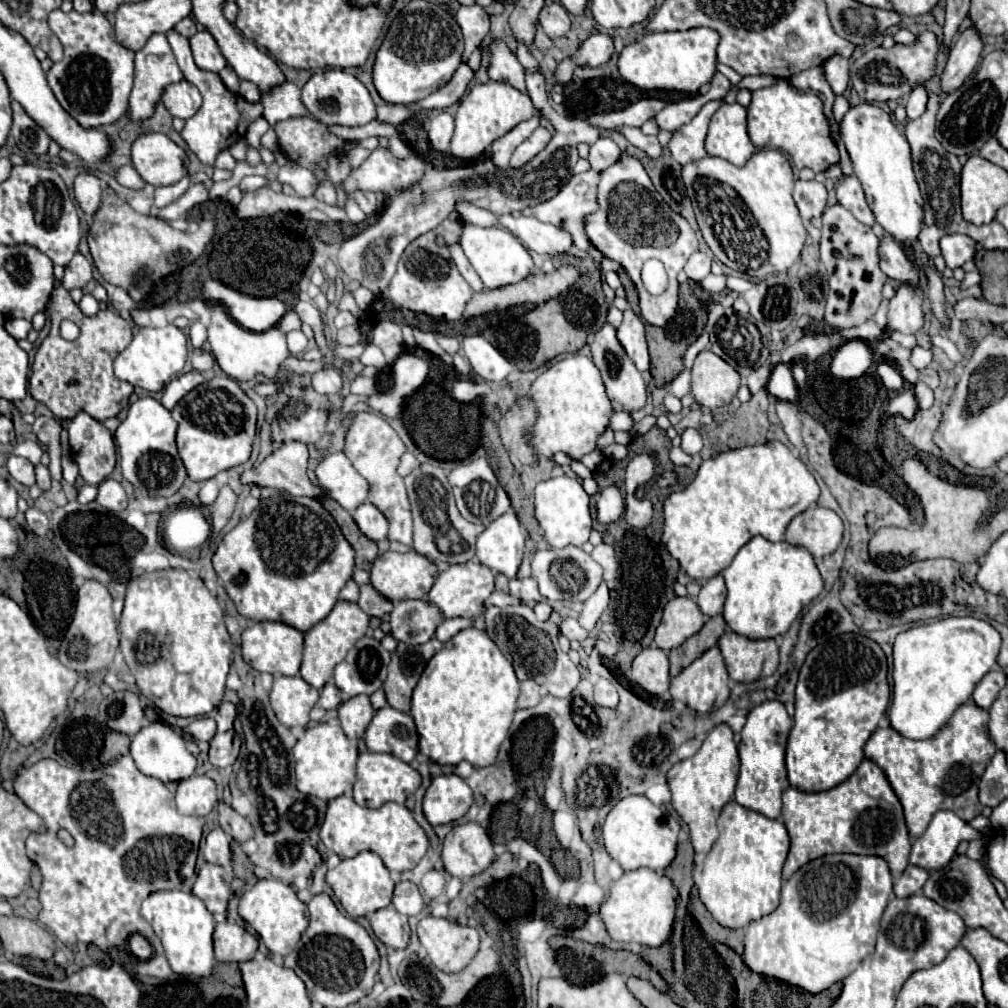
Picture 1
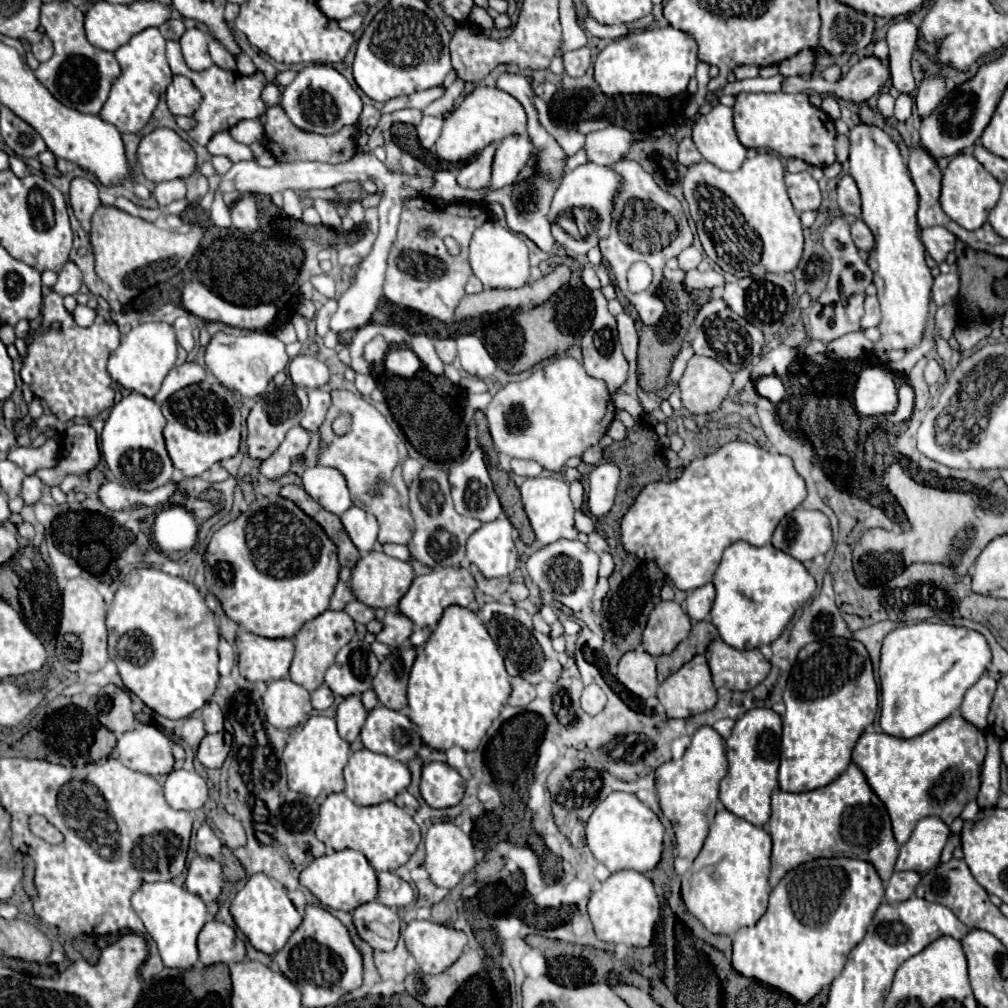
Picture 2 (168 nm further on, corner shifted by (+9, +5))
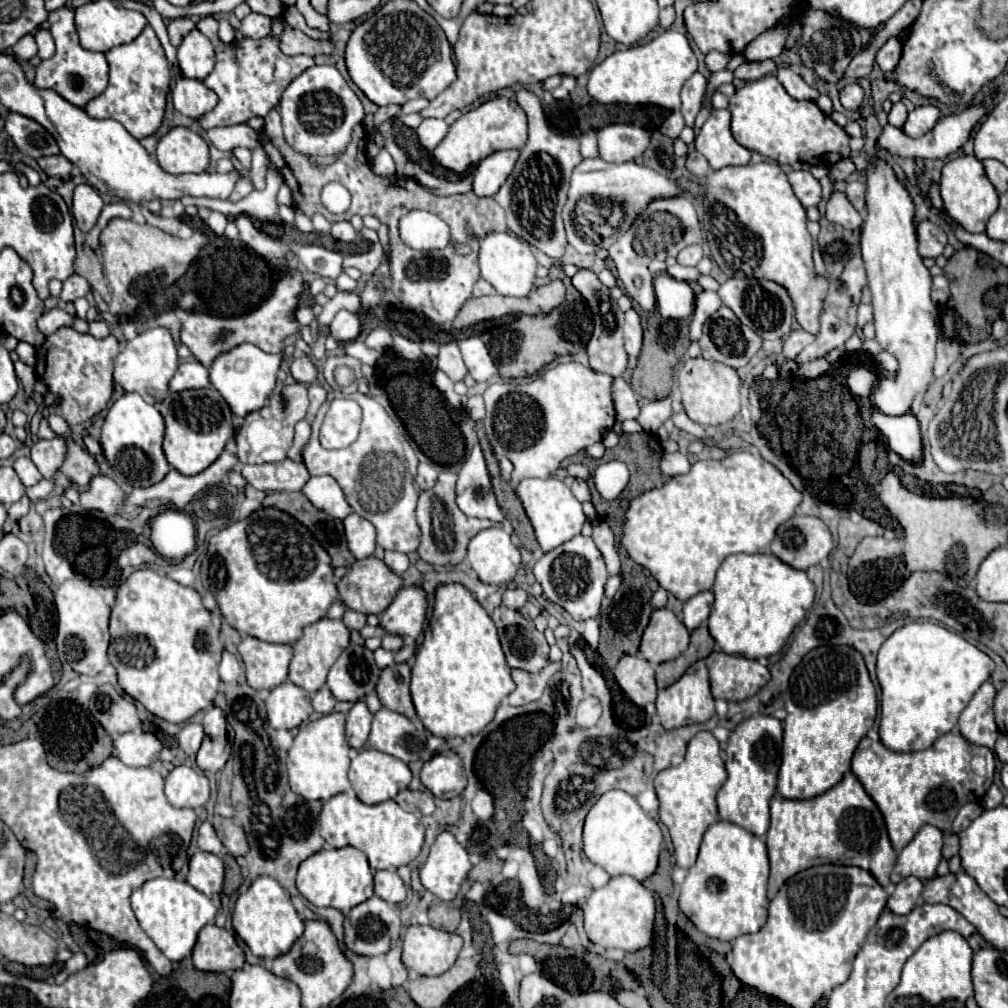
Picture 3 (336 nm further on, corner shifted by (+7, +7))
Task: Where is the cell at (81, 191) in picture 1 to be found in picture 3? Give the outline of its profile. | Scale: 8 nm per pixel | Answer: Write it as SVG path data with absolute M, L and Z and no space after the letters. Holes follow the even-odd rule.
M82 183L74 189L74 203L72 203L72 215L74 215L74 221L76 225L88 233L94 225L96 225L96 219L100 215L104 207L104 201L100 197L100 193L88 185L88 183Z

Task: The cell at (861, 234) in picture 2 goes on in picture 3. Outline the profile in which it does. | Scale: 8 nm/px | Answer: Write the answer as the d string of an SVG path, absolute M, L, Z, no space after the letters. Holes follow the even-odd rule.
M836 193L830 197L828 207L826 207L826 217L832 223L840 223L842 227L856 231L862 227L862 217L860 213L850 205L850 201L844 197L844 193Z

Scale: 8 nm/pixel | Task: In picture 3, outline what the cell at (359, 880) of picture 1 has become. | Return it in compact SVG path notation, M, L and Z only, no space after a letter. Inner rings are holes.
M356 847L322 849L302 861L296 887L316 907L336 907L348 915L352 907L368 901L374 895L374 871L370 869L366 855Z

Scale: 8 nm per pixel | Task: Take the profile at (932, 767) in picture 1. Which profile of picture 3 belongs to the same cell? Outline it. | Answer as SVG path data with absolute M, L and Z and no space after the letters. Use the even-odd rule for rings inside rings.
M958 731L944 733L932 747L912 753L896 753L882 741L864 737L852 757L852 773L880 807L894 849L902 851L902 847L910 843L922 825L930 823L942 831L948 831L956 811L964 803L982 801L994 777L994 753L988 747L966 741ZM974 757L986 759L986 775L978 775L974 771Z

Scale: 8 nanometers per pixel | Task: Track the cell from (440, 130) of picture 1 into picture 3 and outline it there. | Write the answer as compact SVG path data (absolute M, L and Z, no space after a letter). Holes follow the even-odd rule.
M424 119L420 123L420 127L416 129L418 133L418 139L420 143L428 149L428 151L434 151L436 145L446 137L448 133L448 125L444 119Z

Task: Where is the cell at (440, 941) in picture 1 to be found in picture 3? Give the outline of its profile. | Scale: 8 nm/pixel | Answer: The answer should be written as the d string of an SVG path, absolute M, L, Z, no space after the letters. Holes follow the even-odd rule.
M430 925L408 927L402 941L402 963L418 975L442 975L454 965L462 949L460 935Z

